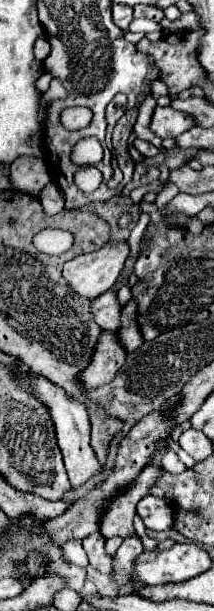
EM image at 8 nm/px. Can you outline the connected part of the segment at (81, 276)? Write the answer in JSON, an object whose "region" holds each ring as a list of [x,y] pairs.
{"region":[[[125,240],[103,246],[101,250],[81,254],[63,266],[63,278],[79,294],[97,298],[111,290],[129,258],[129,244]]]}

